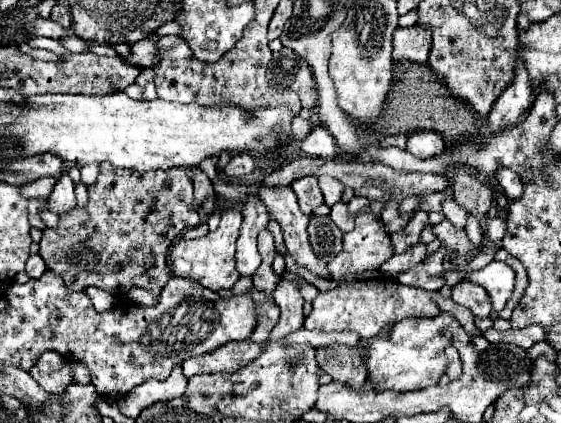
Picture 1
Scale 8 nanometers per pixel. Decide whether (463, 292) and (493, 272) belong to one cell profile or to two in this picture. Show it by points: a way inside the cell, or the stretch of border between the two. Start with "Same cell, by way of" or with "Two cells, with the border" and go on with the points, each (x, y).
Two cells, with the border (467, 279), (486, 289), (491, 297), (493, 310)

